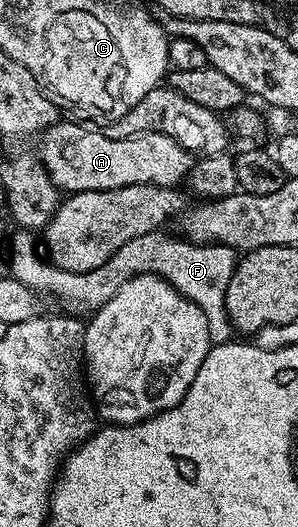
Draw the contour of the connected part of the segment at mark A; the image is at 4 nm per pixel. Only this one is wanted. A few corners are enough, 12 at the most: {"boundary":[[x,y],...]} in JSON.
{"boundary":[[60,119],[39,159],[65,194],[176,187],[193,154],[166,135]]}

